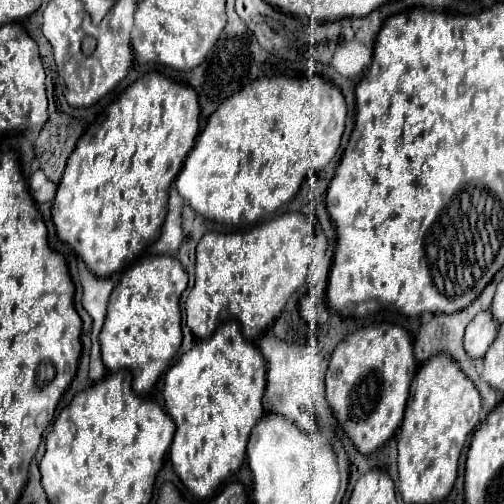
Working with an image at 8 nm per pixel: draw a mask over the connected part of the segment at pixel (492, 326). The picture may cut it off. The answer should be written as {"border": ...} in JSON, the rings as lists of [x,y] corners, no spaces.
{"border":[[[488,311],[478,313],[466,327],[464,333],[464,349],[468,353],[470,359],[482,359],[488,351],[488,347],[492,345],[494,337],[496,337],[498,325],[494,323],[492,315]]]}

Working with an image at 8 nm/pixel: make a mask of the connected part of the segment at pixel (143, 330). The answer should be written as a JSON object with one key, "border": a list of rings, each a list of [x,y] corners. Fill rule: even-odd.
{"border":[[[152,255],[138,259],[128,267],[116,285],[116,291],[112,291],[108,315],[100,333],[102,361],[110,373],[128,369],[134,377],[132,389],[138,395],[148,393],[156,385],[180,349],[180,297],[186,285],[188,275],[174,255]]]}

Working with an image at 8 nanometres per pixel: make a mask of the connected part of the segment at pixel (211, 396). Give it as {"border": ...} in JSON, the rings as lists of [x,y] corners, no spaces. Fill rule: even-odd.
{"border":[[[236,321],[220,325],[212,339],[198,341],[166,371],[164,409],[176,423],[170,461],[192,495],[212,497],[220,483],[240,469],[250,431],[264,415],[264,387],[264,357],[254,343],[240,335]]]}

